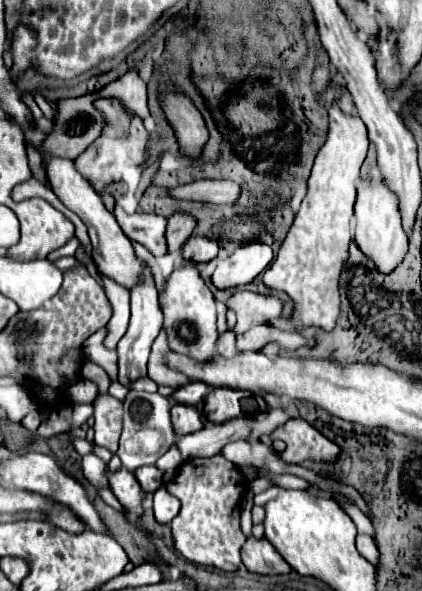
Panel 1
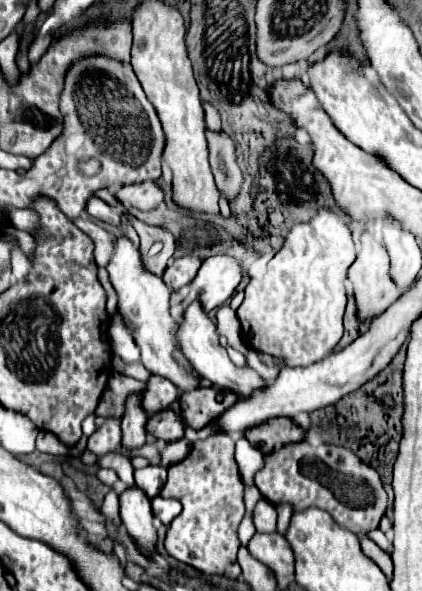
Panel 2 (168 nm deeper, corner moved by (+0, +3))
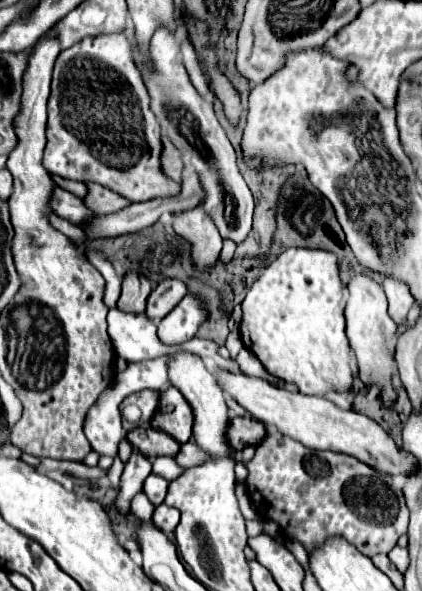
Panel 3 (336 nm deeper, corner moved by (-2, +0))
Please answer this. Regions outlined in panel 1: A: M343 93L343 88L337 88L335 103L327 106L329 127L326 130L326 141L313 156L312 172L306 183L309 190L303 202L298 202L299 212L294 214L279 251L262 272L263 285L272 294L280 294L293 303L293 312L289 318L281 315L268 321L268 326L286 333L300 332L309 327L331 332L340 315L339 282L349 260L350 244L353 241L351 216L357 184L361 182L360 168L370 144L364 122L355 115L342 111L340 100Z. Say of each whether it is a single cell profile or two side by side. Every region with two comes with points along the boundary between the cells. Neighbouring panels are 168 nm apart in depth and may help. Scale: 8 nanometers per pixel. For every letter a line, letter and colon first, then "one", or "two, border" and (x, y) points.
A: one

